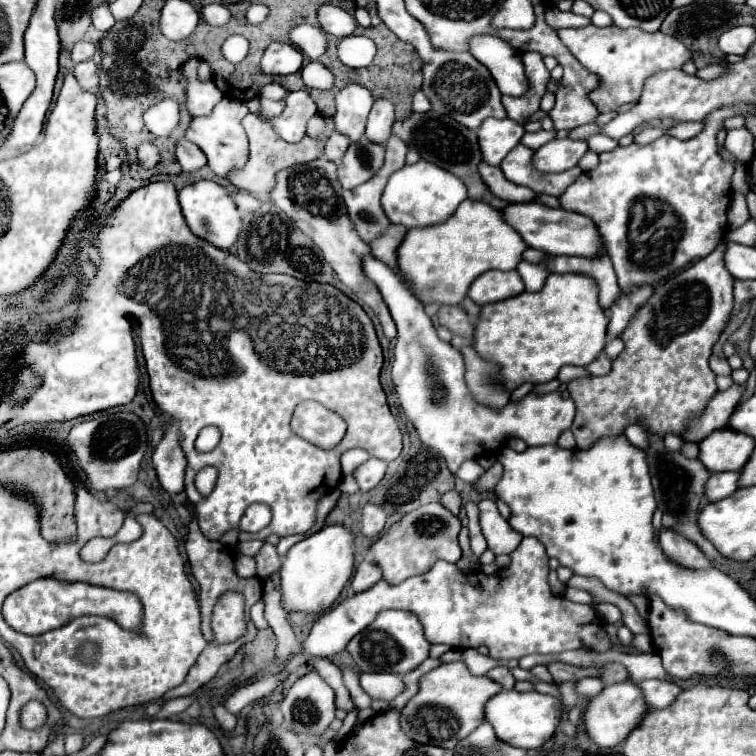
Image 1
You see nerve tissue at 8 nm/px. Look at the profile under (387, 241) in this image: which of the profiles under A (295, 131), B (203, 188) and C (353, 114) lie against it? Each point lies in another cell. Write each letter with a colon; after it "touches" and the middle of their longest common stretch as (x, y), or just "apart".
A: apart
B: apart
C: apart

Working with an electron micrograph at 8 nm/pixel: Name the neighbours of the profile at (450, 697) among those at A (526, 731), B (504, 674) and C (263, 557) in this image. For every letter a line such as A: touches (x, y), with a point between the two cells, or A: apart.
A: touches (487, 702)
B: touches (496, 681)
C: apart

